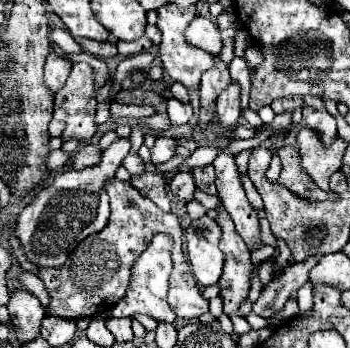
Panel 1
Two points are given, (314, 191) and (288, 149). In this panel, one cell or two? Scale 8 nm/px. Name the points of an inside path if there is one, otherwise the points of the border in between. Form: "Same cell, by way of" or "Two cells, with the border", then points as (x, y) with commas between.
Same cell, by way of (290, 161)

